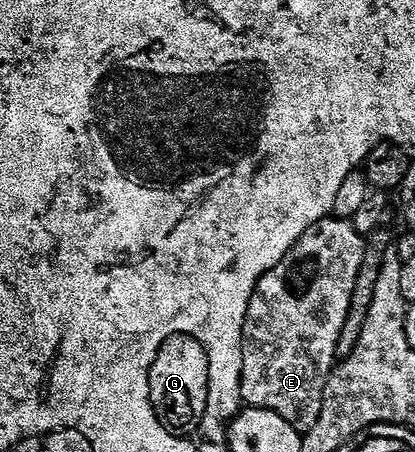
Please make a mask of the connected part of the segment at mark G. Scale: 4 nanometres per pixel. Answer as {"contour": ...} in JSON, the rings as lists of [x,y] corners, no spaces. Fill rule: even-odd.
{"contour":[[[176,334],[161,343],[159,352],[155,356],[155,364],[151,364],[149,383],[151,384],[151,404],[159,416],[159,420],[170,432],[185,436],[196,431],[203,420],[204,410],[211,406],[208,400],[209,357],[199,340],[190,334]]]}

